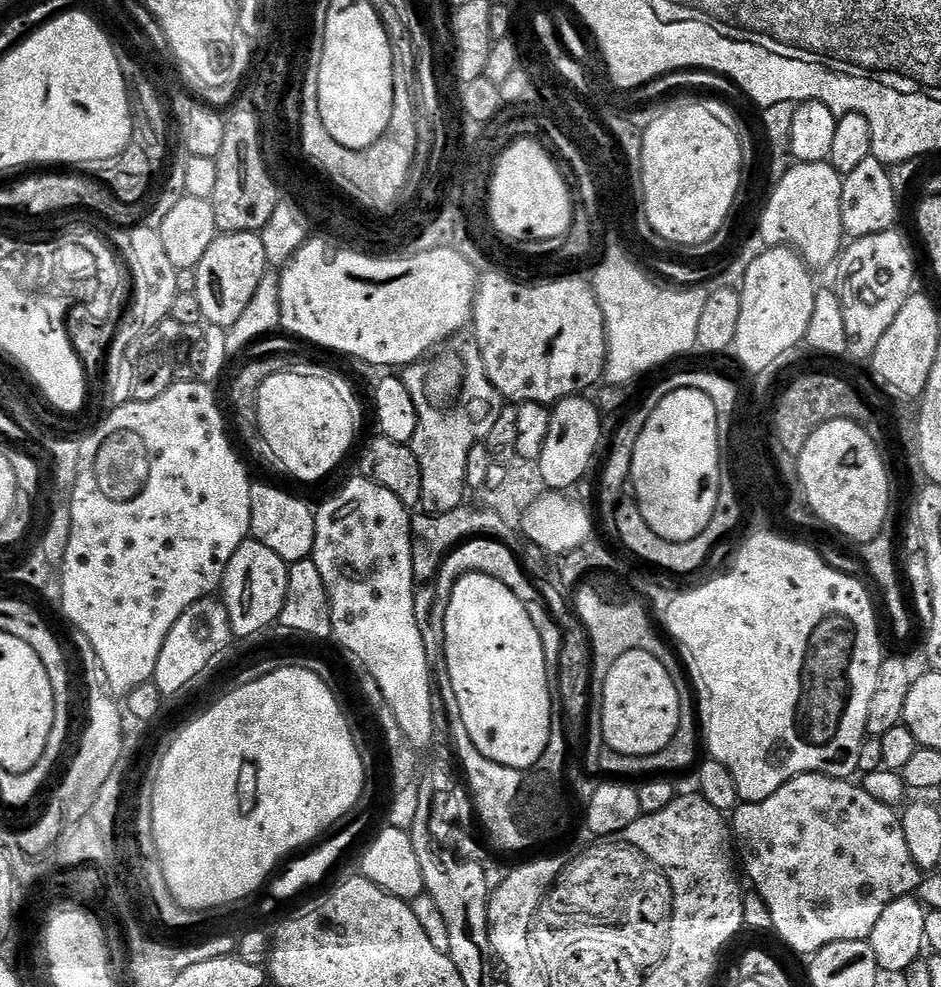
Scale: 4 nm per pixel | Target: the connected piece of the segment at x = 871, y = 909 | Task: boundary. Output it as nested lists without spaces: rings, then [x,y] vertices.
[[[808,772],[805,776],[799,776],[786,782],[786,786],[782,786],[782,790],[774,790],[774,794],[770,794],[770,798],[766,798],[762,802],[741,803],[730,816],[730,831],[734,837],[734,848],[738,853],[739,863],[742,865],[743,871],[744,868],[748,871],[748,876],[752,879],[751,887],[764,899],[769,908],[770,918],[773,919],[771,931],[780,935],[781,942],[796,952],[811,954],[822,950],[822,946],[830,946],[830,942],[867,940],[869,934],[874,930],[874,922],[878,922],[878,918],[882,915],[882,910],[886,910],[886,906],[890,906],[890,902],[894,902],[898,898],[913,895],[922,879],[921,869],[916,867],[914,858],[910,854],[910,846],[906,846],[906,834],[902,834],[897,809],[891,804],[878,802],[878,798],[870,798],[870,794],[866,794],[863,786],[859,783],[852,783],[856,782],[851,779],[835,780],[832,776]]]

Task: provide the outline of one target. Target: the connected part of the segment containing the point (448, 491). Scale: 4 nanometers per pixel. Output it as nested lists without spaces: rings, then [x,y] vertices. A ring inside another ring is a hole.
[[[474,364],[465,367],[463,386],[456,403],[452,408],[435,404],[424,385],[425,373],[412,372],[406,376],[406,383],[410,390],[410,398],[414,398],[414,406],[418,414],[418,426],[414,430],[414,438],[410,447],[414,450],[414,458],[418,458],[418,466],[422,469],[422,508],[425,513],[434,515],[446,514],[447,511],[454,511],[465,503],[464,492],[466,493],[466,458],[468,452],[478,443],[483,443],[489,436],[491,428],[494,427],[496,419],[502,414],[506,401],[501,392],[492,385],[489,376],[486,374],[483,365]]]

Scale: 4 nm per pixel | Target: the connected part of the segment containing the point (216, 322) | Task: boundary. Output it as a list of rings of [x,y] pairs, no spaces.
[[[225,232],[217,235],[214,242],[210,242],[210,250],[202,254],[202,262],[198,262],[195,269],[195,293],[202,306],[204,320],[214,326],[229,329],[245,312],[250,298],[254,298],[258,282],[262,282],[262,278],[269,275],[270,265],[259,232]]]

